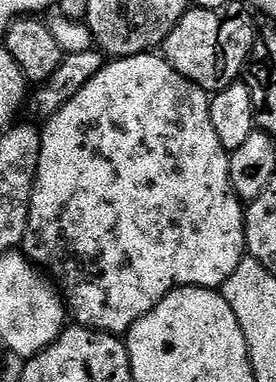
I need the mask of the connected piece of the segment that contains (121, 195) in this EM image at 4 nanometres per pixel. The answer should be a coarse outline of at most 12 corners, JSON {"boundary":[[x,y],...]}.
{"boundary":[[105,63],[47,117],[22,251],[123,337],[245,259],[209,93]]}

